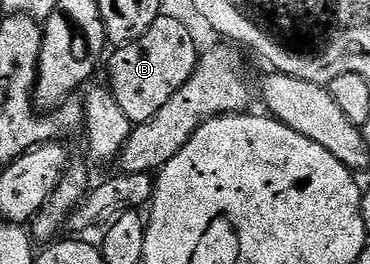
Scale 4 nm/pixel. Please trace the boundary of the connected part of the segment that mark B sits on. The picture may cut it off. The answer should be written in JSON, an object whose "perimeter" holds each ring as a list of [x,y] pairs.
{"perimeter":[[[158,17],[140,39],[115,48],[110,57],[110,81],[108,87],[114,93],[116,103],[124,107],[131,123],[150,121],[188,83],[192,71],[198,66],[199,53],[187,27],[179,20]]]}

